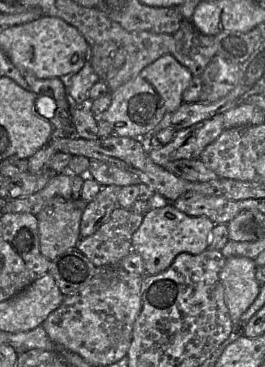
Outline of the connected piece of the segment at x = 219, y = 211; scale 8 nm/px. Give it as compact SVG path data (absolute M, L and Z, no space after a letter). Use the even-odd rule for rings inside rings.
M200 194L178 198L173 205L189 216L207 216L215 224L227 224L243 210L237 201Z

